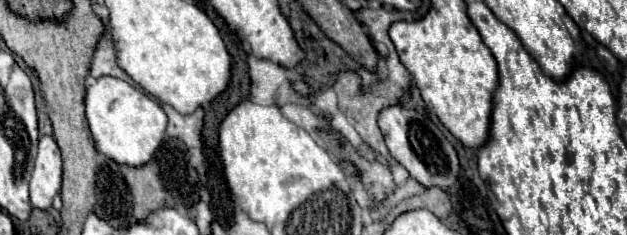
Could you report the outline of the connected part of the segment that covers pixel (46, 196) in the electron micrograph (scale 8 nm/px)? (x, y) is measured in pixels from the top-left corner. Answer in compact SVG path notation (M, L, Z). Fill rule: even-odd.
M40 137L36 167L30 179L30 201L32 207L50 209L52 199L60 193L62 185L62 159L54 137Z

